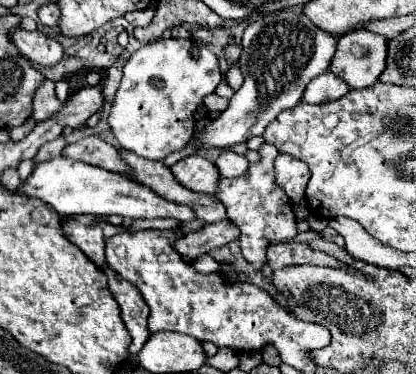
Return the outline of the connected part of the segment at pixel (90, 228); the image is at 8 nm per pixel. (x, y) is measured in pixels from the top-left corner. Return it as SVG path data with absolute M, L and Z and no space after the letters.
M80 215L80 217L70 217L62 223L62 231L68 239L72 239L84 253L86 257L100 269L106 269L104 261L104 237L100 225L94 221L94 217Z

